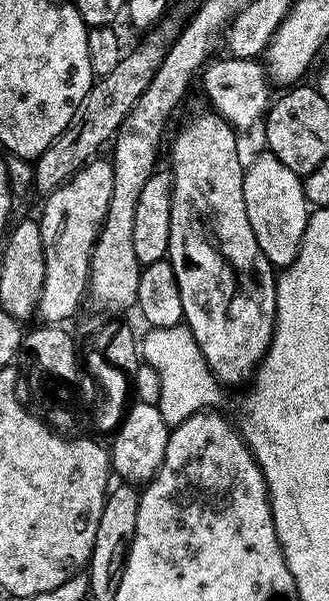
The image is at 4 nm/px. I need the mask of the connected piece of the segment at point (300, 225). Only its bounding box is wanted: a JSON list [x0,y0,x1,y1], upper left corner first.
[242,153,310,269]

